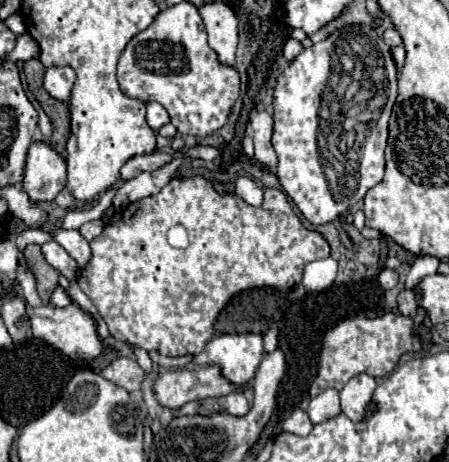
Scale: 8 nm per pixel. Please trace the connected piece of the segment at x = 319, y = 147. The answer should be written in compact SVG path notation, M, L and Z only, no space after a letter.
M346 25L326 39L302 51L288 69L278 75L274 89L272 145L278 155L276 177L286 195L298 205L312 225L338 219L354 203L384 179L384 149L388 143L388 119L398 97L398 69L390 47L368 25Z

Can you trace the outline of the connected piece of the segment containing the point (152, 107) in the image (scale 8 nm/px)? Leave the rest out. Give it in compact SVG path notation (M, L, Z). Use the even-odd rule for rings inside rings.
M146 103L146 109L148 109L148 125L158 131L162 125L166 125L170 119L168 119L168 113L164 111L164 107L160 103Z

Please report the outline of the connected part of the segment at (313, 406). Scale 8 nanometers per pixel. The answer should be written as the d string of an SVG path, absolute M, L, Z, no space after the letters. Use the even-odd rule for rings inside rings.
M326 389L326 391L322 391L320 395L312 397L310 403L308 403L306 413L308 413L308 417L310 417L310 421L312 421L314 425L338 417L338 415L340 415L338 391L336 391L336 389Z

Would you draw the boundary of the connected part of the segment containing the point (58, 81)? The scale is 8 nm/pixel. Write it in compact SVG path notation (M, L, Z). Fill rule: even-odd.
M48 67L44 75L44 89L60 101L66 101L70 97L72 85L76 81L76 75L72 67Z

